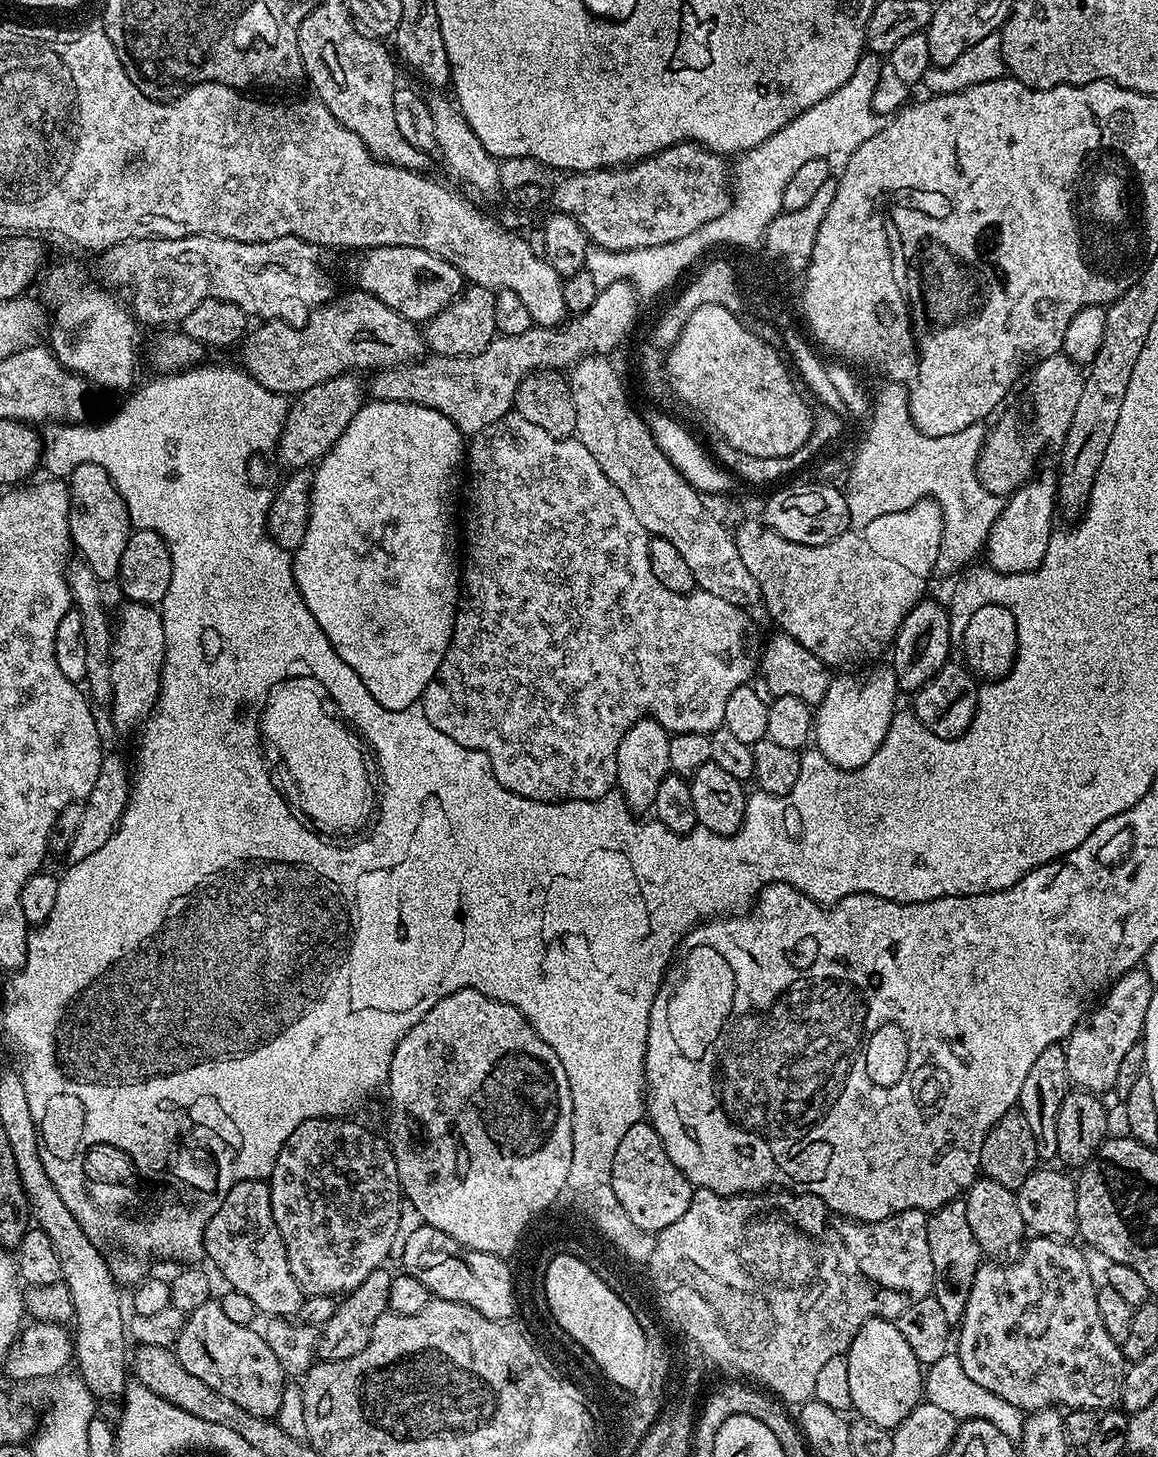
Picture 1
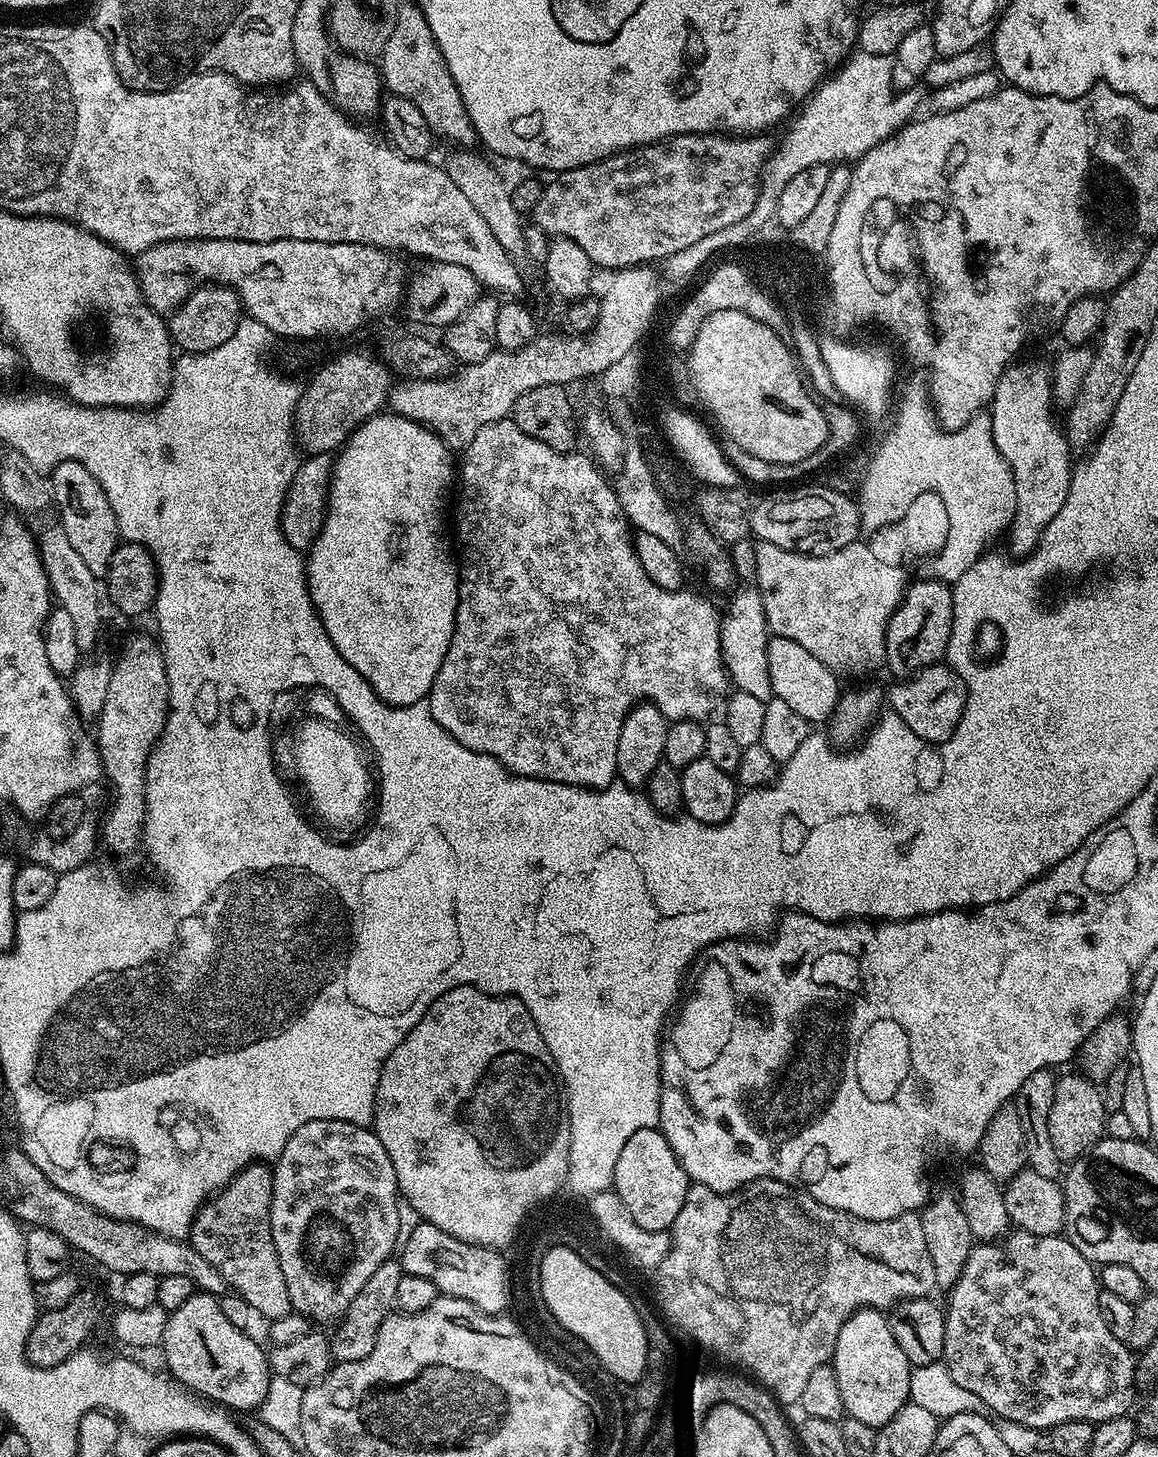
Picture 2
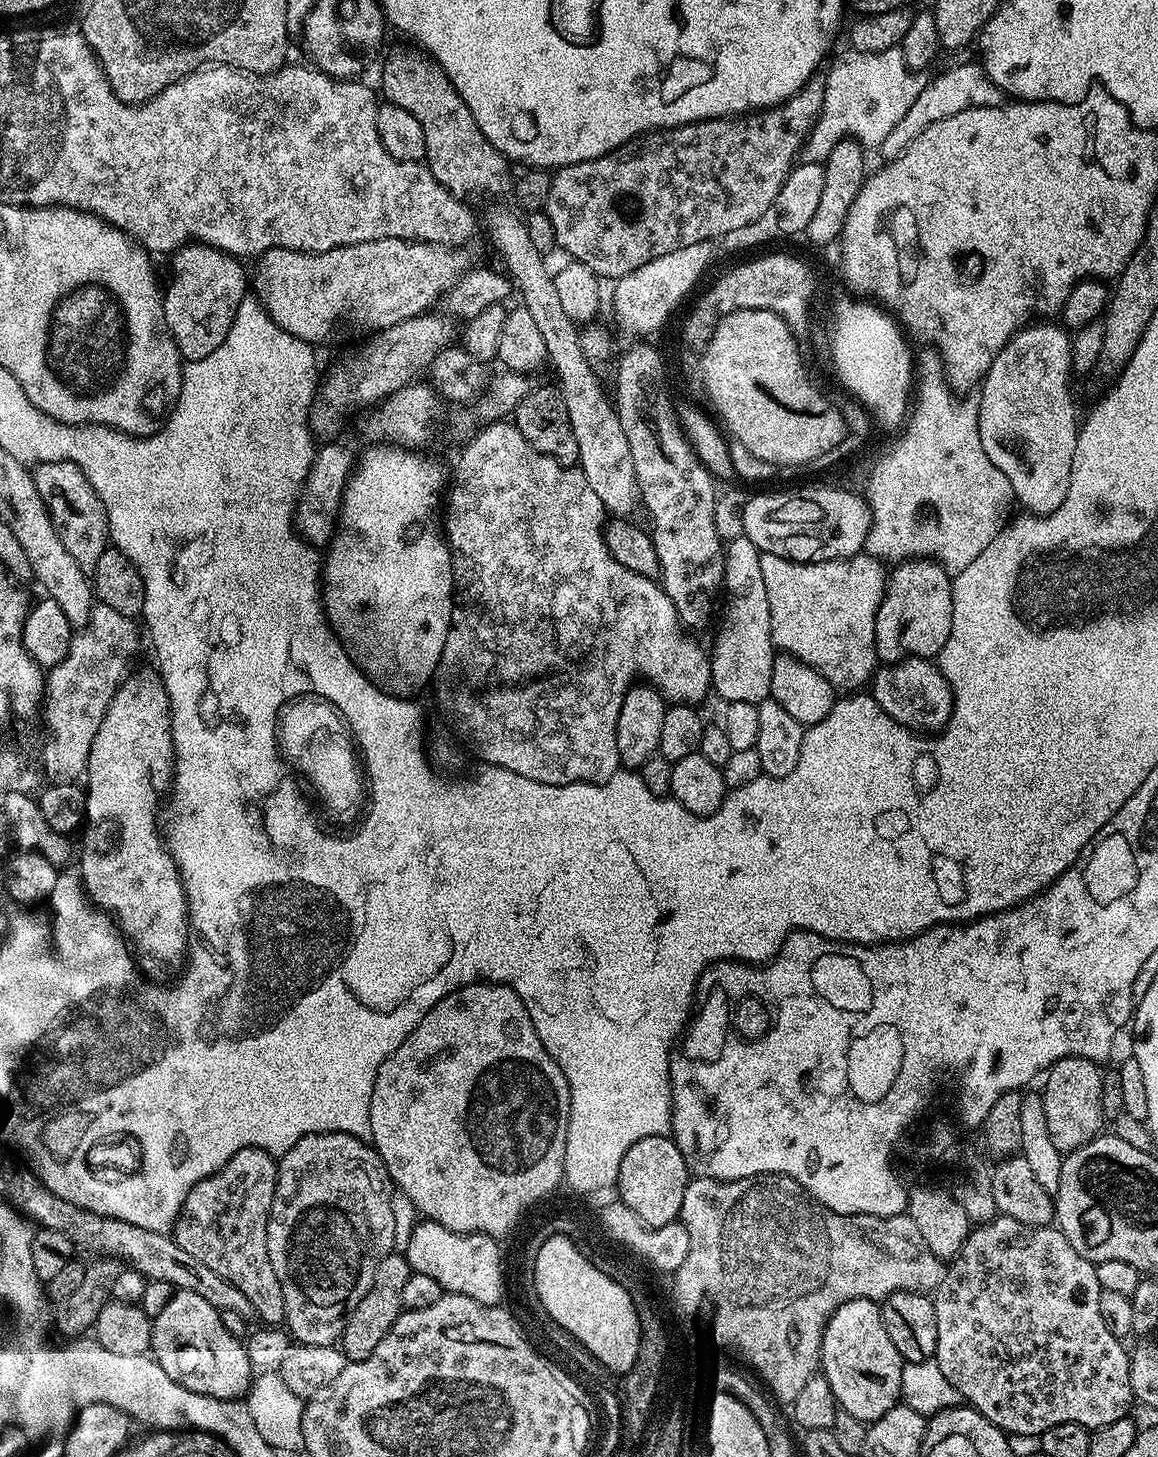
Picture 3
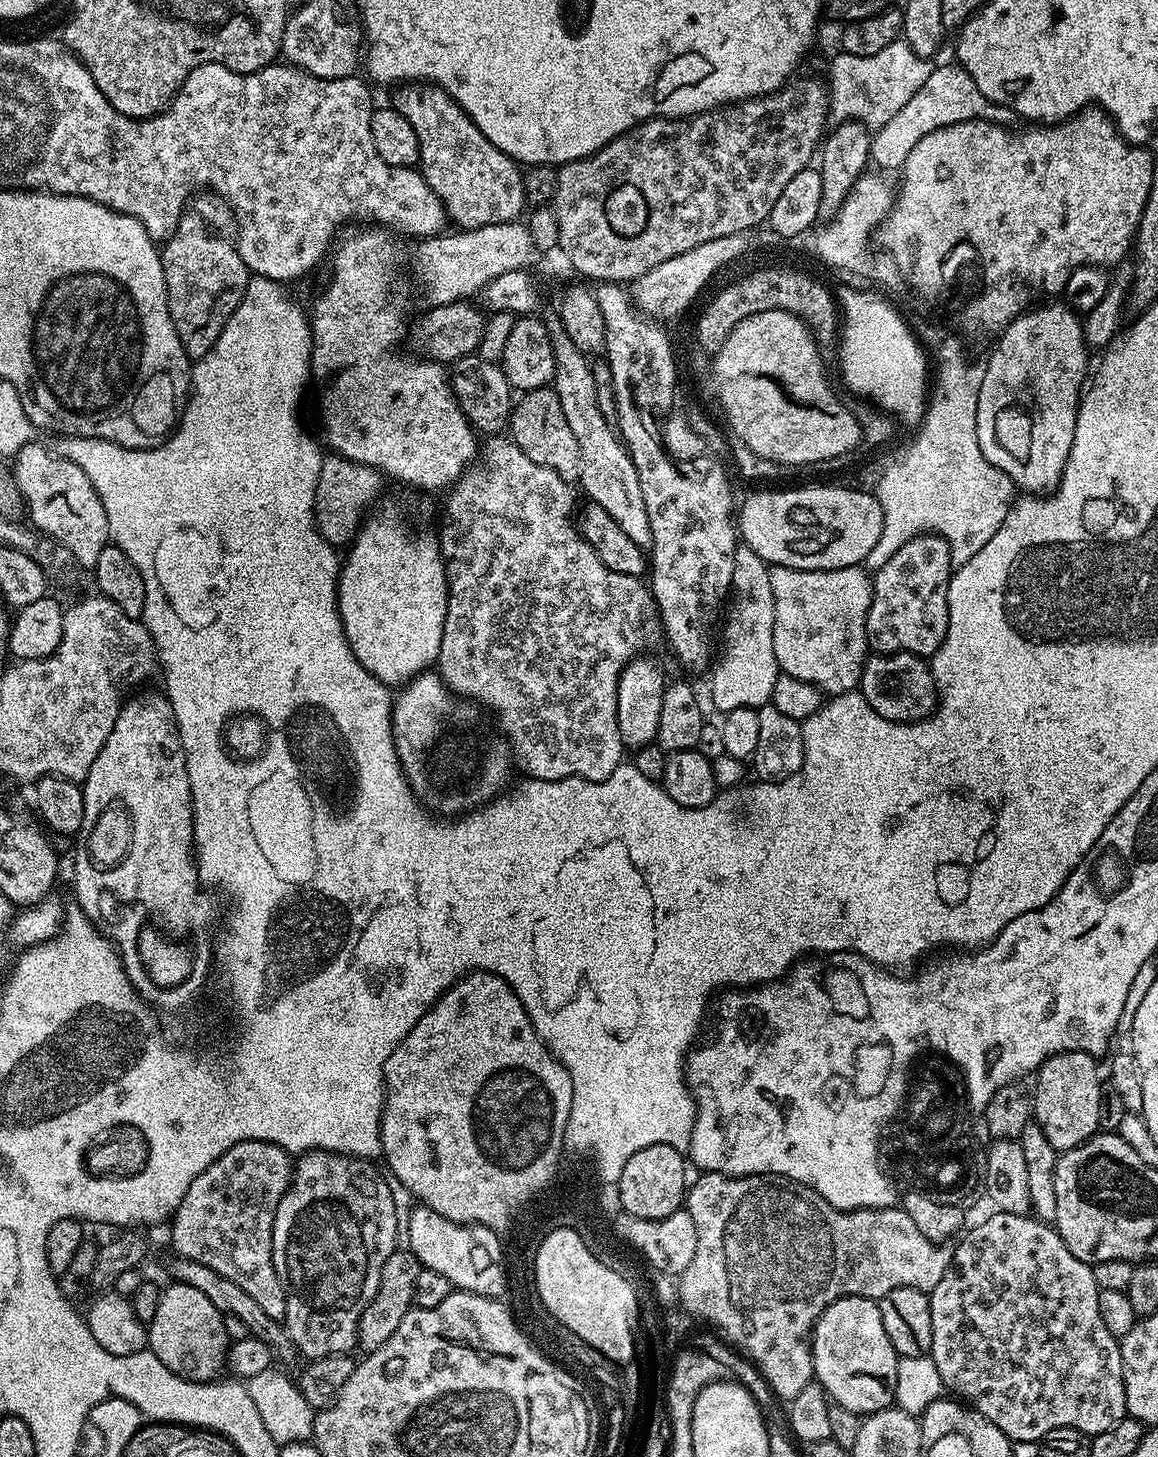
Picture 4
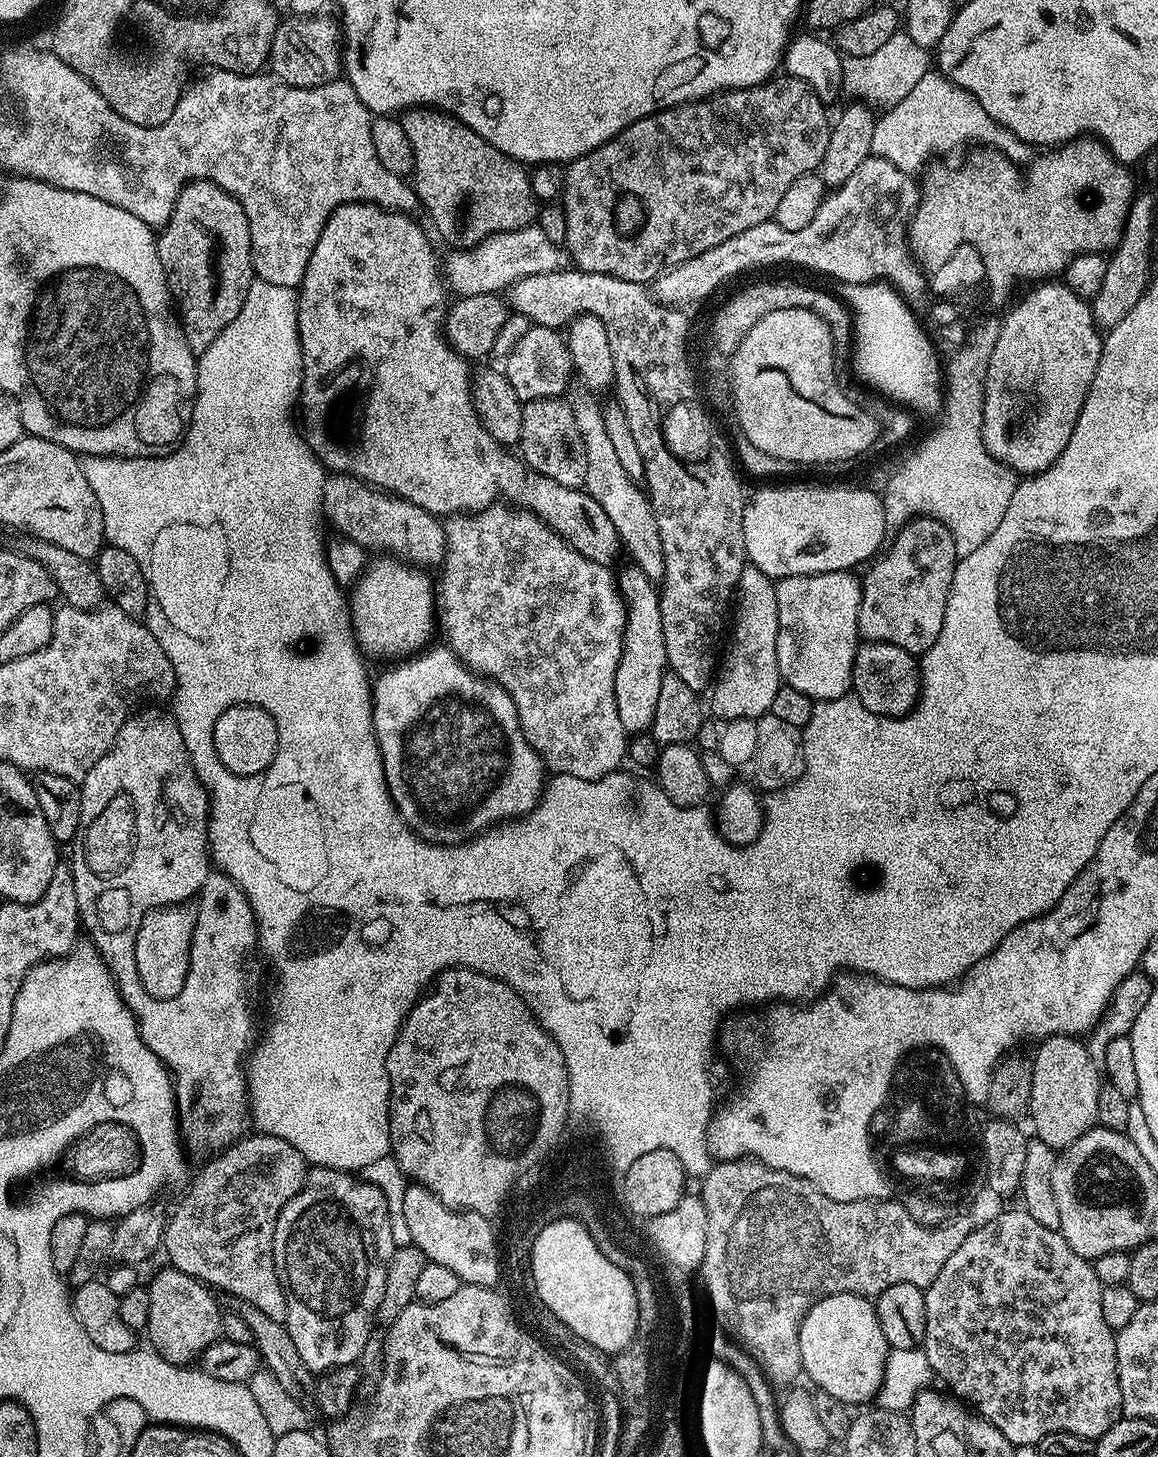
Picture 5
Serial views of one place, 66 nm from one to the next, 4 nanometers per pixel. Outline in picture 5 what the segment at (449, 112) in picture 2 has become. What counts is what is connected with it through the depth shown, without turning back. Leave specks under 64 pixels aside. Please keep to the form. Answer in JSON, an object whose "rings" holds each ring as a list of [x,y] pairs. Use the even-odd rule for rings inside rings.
{"rings":[[[408,110],[403,113],[402,123],[406,138],[414,150],[414,166],[411,183],[416,199],[428,211],[436,232],[452,244],[453,249],[474,248],[488,236],[498,232],[513,232],[527,228],[537,219],[538,201],[530,184],[530,172],[519,160],[512,160],[502,150],[490,146],[474,130],[467,128],[460,120],[439,110]]]}

